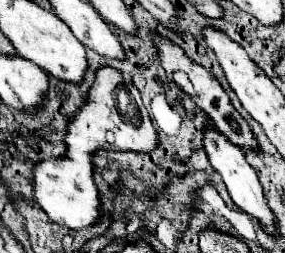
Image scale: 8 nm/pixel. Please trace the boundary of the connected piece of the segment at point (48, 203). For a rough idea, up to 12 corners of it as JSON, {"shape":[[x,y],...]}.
{"shape":[[112,67],[34,165],[34,197],[72,231],[100,221],[98,151],[158,145],[138,89]]}

